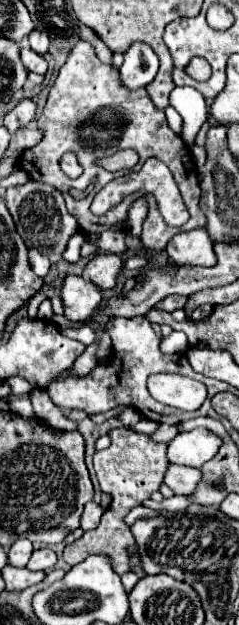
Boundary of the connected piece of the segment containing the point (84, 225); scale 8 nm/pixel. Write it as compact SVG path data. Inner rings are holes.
M78 41L76 45L74 45L74 49L70 51L70 55L68 55L68 59L66 59L66 63L62 65L62 69L60 69L60 73L58 73L58 77L56 77L56 81L54 81L54 85L52 85L52 89L50 89L50 95L48 95L48 103L46 103L46 107L44 107L44 111L42 111L42 115L38 117L38 123L40 123L40 129L44 131L44 139L36 145L36 147L30 147L30 149L26 149L24 151L24 155L22 155L22 159L20 159L20 167L22 169L26 169L28 171L28 175L32 177L32 179L38 179L38 181L44 181L44 183L50 183L50 185L54 185L56 189L60 189L62 193L64 193L64 199L66 199L66 207L68 207L68 211L70 211L70 215L74 215L76 219L78 219L78 223L80 223L80 229L84 231L84 233L90 233L90 229L96 229L96 231L100 231L100 229L122 229L124 225L126 225L126 221L112 221L112 215L110 217L96 217L96 215L92 215L90 213L90 201L94 199L94 193L98 191L98 189L102 189L108 181L112 181L114 177L118 177L120 173L108 173L108 171L104 171L102 167L96 167L94 165L94 161L96 159L100 159L100 157L108 157L108 155L114 155L118 149L134 149L138 155L140 155L140 163L134 167L134 169L140 169L142 167L142 163L146 161L146 159L150 159L150 157L154 157L154 159L160 159L162 163L166 163L168 165L168 169L172 171L172 175L174 175L174 179L176 179L176 183L178 183L178 189L180 189L180 193L182 193L182 199L184 199L184 203L186 203L186 207L190 209L190 219L188 219L188 223L184 225L184 229L182 231L192 231L192 229L196 229L196 227L204 227L206 225L206 217L204 217L204 213L202 213L202 209L200 209L200 181L198 181L198 169L196 169L196 163L194 163L194 159L192 159L192 155L190 155L190 149L186 147L186 143L180 139L180 137L176 137L176 133L172 133L172 129L168 127L168 121L166 121L166 113L162 111L162 109L156 109L156 105L152 105L152 99L148 97L148 91L146 89L128 89L128 87L124 87L124 83L122 83L122 79L120 79L120 73L114 69L114 67L110 67L110 65L104 65L98 57L96 57L96 53L94 53L94 47L88 43L88 41ZM68 151L76 151L78 153L78 161L80 161L80 165L82 165L82 169L84 169L84 173L78 177L78 179L68 179L64 173L62 173L62 169L60 169L60 157L64 155L64 153L68 153ZM90 183L96 183L96 187L94 187L94 193L92 195L88 195L88 197L84 197L84 199L74 199L72 195L70 195L70 189L78 189L78 187L88 187Z

